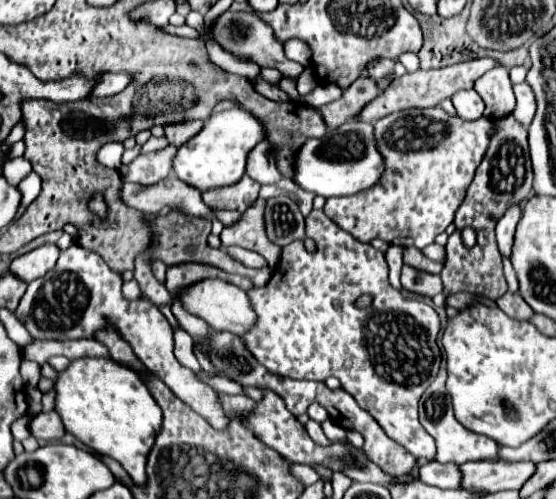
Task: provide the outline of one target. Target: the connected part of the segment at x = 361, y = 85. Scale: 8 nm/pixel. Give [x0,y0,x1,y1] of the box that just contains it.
[319,78,379,130]

